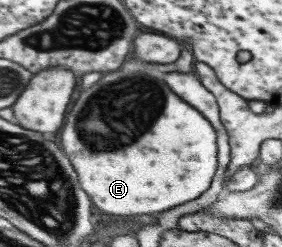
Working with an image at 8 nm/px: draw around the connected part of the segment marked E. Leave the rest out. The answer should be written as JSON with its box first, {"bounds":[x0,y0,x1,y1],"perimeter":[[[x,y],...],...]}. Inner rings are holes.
{"bounds":[61,69,217,216],"perimeter":[[[142,69],[105,72],[95,86],[89,87],[75,101],[66,118],[67,128],[63,128],[61,136],[63,150],[71,156],[91,200],[109,214],[137,216],[171,210],[205,194],[217,174],[215,128],[204,114],[175,93],[162,75]]]}

